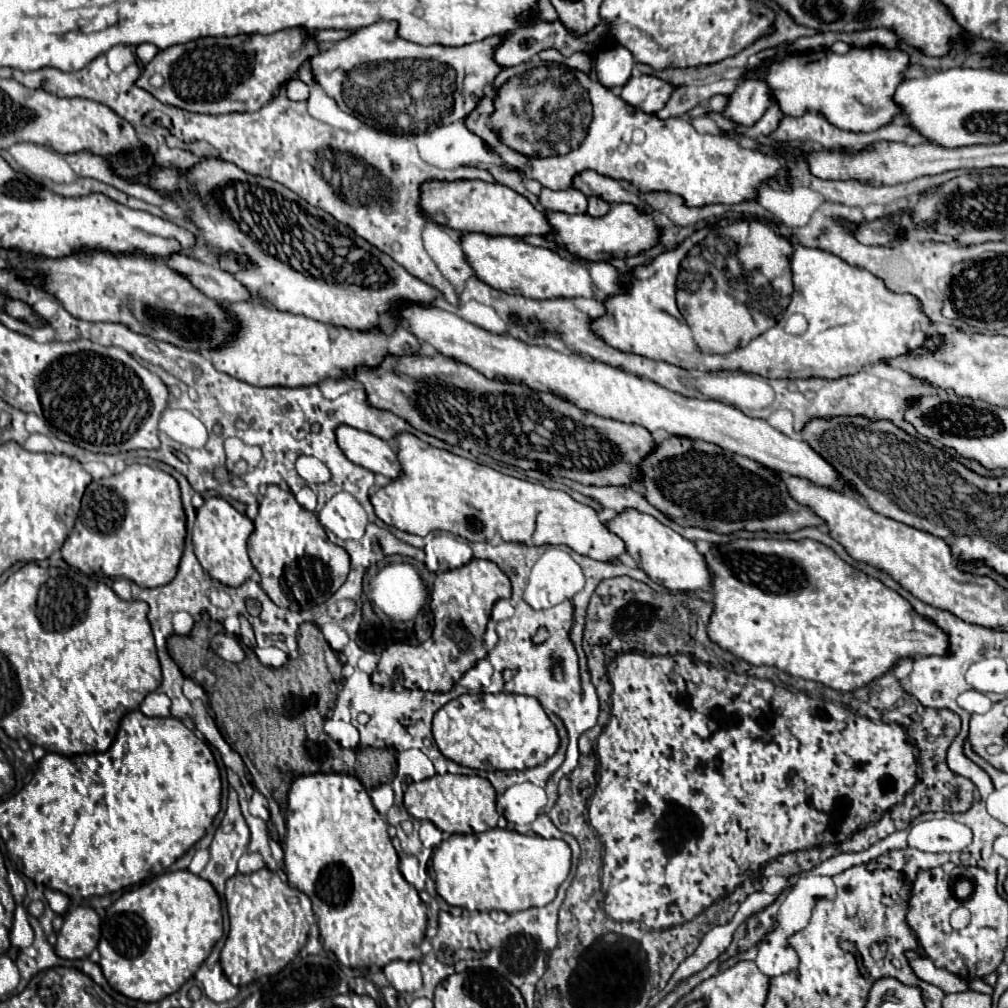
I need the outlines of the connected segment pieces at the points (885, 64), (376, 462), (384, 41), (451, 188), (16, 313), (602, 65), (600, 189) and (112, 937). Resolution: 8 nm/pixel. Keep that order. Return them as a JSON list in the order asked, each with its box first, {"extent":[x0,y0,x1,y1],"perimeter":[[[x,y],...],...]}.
[{"extent":[743,46,909,132],"perimeter":[[[881,46],[871,48],[851,48],[847,54],[835,54],[831,50],[817,50],[817,52],[805,52],[805,54],[785,54],[781,60],[769,58],[761,62],[755,70],[747,70],[743,78],[759,78],[767,84],[769,94],[781,108],[785,116],[803,116],[807,112],[819,112],[825,116],[833,126],[839,126],[841,130],[851,132],[871,132],[887,122],[891,122],[893,116],[899,116],[899,106],[891,102],[891,94],[895,92],[895,86],[903,82],[903,72],[909,66],[909,56],[903,50],[887,50]]]},{"extent":[335,424,399,478],"perimeter":[[[347,424],[339,426],[335,430],[335,436],[339,448],[353,464],[359,464],[371,472],[379,472],[387,478],[395,478],[395,474],[399,474],[395,450],[385,440]]]},{"extent":[311,22,503,134],"perimeter":[[[375,22],[371,26],[359,28],[353,36],[339,40],[333,48],[311,58],[311,68],[317,84],[339,104],[339,108],[367,124],[377,122],[377,126],[385,126],[387,130],[417,134],[425,130],[439,128],[443,124],[453,124],[461,118],[467,118],[477,102],[485,96],[485,86],[491,86],[497,74],[503,70],[493,58],[495,50],[503,44],[503,36],[491,36],[481,42],[473,42],[467,46],[445,48],[445,46],[419,46],[403,40],[397,34],[397,22]]]},{"extent":[421,180,551,236],"perimeter":[[[457,180],[457,182],[427,182],[421,188],[421,208],[437,224],[449,226],[459,232],[479,232],[487,236],[529,236],[551,234],[545,212],[537,210],[525,196],[503,184],[487,184],[483,180]]]},{"extent":[3,302,39,326],"perimeter":[[[3,302],[3,306],[7,306],[7,314],[13,318],[27,318],[27,322],[35,322],[35,326],[39,326],[39,318],[35,318],[35,314],[31,314],[23,302]]]},{"extent":[597,44,633,88],"perimeter":[[[615,44],[609,46],[605,50],[599,52],[597,56],[597,80],[605,86],[605,88],[615,88],[615,86],[625,86],[627,80],[631,78],[631,70],[633,70],[633,56],[627,48]]]},{"extent":[571,170,645,208],"perimeter":[[[583,170],[577,174],[571,182],[571,188],[583,192],[585,196],[599,196],[609,204],[619,204],[619,202],[631,202],[639,208],[645,208],[645,204],[631,192],[623,190],[621,184],[609,176],[603,176],[595,170]]]},{"extent":[99,870,223,1002],"perimeter":[[[189,870],[165,872],[133,890],[125,890],[121,898],[111,908],[107,908],[99,940],[101,952],[99,966],[107,982],[123,996],[143,1002],[157,1002],[177,992],[189,978],[193,978],[193,974],[207,960],[211,948],[221,936],[223,936],[221,900],[211,882],[203,880],[197,874],[191,874]]]}]

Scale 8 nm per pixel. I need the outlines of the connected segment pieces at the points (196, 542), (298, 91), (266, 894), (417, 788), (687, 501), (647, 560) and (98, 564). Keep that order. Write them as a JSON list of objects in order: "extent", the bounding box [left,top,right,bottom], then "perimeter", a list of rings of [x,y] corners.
[{"extent":[193,498,255,586],"perimeter":[[[209,498],[197,510],[195,530],[193,530],[193,548],[195,556],[199,558],[203,570],[211,574],[211,578],[219,580],[225,586],[239,586],[251,578],[255,572],[249,556],[247,556],[247,538],[253,532],[253,522],[237,512],[227,500],[223,498]]]},{"extent":[285,80,309,100],"perimeter":[[[291,80],[287,86],[285,86],[285,92],[291,100],[307,100],[309,98],[309,86],[303,84],[301,80]]]},{"extent":[219,868,315,986],"perimeter":[[[261,868],[253,874],[235,874],[227,880],[224,895],[231,930],[219,962],[229,982],[235,986],[247,986],[261,976],[283,970],[299,954],[309,928],[315,922],[311,900],[303,892],[285,884],[269,868]]]},{"extent":[405,774,497,834],"perimeter":[[[435,774],[427,780],[413,782],[405,790],[405,808],[417,820],[429,820],[439,830],[449,834],[485,832],[497,826],[495,788],[483,776],[459,776],[459,774]]]},{"extent":[641,436,823,534],"perimeter":[[[669,436],[667,440],[659,442],[657,450],[643,460],[641,466],[641,482],[645,486],[645,498],[659,508],[665,516],[675,520],[679,526],[699,526],[705,530],[713,530],[719,534],[731,534],[735,530],[767,530],[767,532],[795,532],[805,526],[823,524],[811,510],[799,506],[783,486],[779,474],[773,470],[757,464],[751,458],[733,454],[723,450],[721,446],[707,444],[703,440],[689,440],[679,436]]]},{"extent":[607,508,711,590],"perimeter":[[[627,508],[617,512],[615,518],[607,522],[609,532],[617,534],[625,542],[627,554],[641,564],[641,570],[657,584],[669,588],[669,590],[711,590],[711,572],[707,570],[707,564],[703,562],[703,556],[695,550],[693,542],[679,536],[669,526],[661,524],[657,518],[643,514],[635,508]]]},{"extent":[61,464,185,588],"perimeter":[[[129,464],[123,472],[93,480],[83,496],[73,532],[61,548],[63,560],[85,572],[127,578],[143,588],[157,588],[177,574],[185,548],[185,510],[177,480],[147,464]]]}]

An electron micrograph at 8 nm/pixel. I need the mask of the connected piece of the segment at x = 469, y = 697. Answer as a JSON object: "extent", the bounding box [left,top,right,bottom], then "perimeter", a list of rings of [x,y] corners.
{"extent":[433,694,559,770],"perimeter":[[[461,694],[437,710],[433,738],[449,760],[475,770],[525,770],[559,748],[559,736],[537,698],[521,694]]]}

